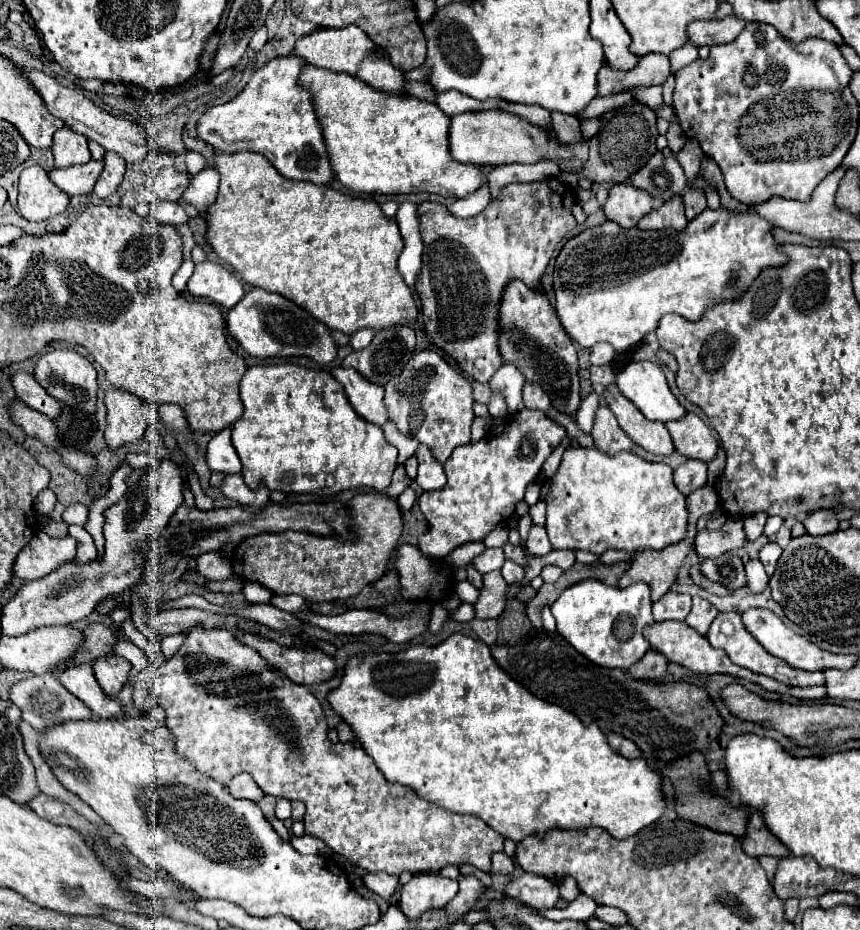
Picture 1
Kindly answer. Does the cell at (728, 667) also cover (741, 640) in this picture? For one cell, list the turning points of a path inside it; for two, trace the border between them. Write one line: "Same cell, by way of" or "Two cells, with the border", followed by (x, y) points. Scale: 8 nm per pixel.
Two cells, with the border (706, 637), (714, 648), (725, 650), (734, 664), (747, 668), (756, 674), (769, 676), (771, 679), (782, 683)

